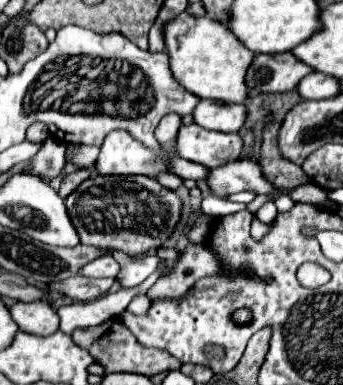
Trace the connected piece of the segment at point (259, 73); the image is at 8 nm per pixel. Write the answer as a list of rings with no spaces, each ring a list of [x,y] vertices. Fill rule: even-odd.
[[[290,52],[276,56],[254,56],[248,74],[246,86],[248,94],[274,94],[294,90],[294,86],[312,72],[306,64],[300,64]]]

